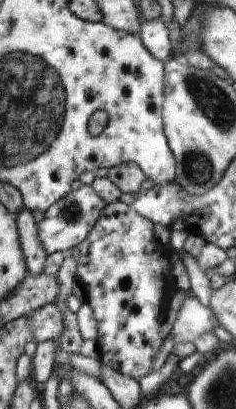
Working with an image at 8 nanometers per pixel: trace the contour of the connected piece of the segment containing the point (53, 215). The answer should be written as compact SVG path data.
M83 185L78 190L69 192L51 206L43 220L38 224L38 235L46 253L63 252L67 254L72 248L83 242L105 208L106 202L95 192L92 185Z

